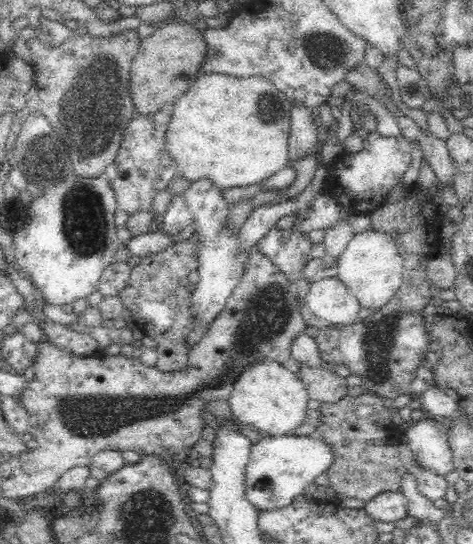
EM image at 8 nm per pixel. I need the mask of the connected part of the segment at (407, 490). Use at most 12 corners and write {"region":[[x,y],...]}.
{"region":[[409,472],[400,491],[407,503],[407,515],[436,526],[445,519],[445,510],[417,491]]}

